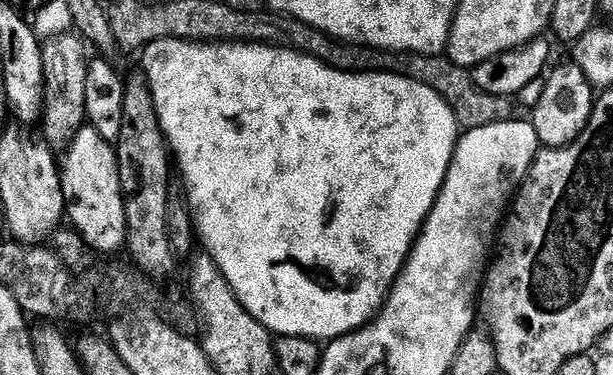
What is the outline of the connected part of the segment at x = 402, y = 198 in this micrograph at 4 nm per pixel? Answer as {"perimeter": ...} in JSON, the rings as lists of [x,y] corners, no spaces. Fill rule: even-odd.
{"perimeter":[[[236,40],[236,50],[227,50],[223,44],[201,44],[199,41],[189,41],[190,56],[188,57],[188,73],[182,80],[177,81],[179,88],[176,94],[160,94],[158,105],[156,106],[157,116],[160,118],[160,126],[167,139],[167,145],[174,155],[175,161],[180,161],[188,169],[188,175],[184,178],[184,186],[188,189],[188,206],[192,209],[192,222],[196,225],[196,230],[200,233],[200,242],[206,253],[216,261],[222,276],[234,288],[238,300],[259,322],[271,330],[273,335],[285,335],[290,338],[304,338],[311,340],[331,340],[340,338],[344,334],[350,334],[354,330],[359,330],[361,326],[367,325],[380,312],[380,307],[384,305],[389,297],[392,285],[396,283],[396,277],[404,269],[409,254],[412,253],[412,245],[416,242],[416,237],[420,234],[420,229],[428,218],[428,213],[432,211],[432,205],[436,202],[438,192],[444,183],[444,177],[448,171],[448,165],[452,163],[452,154],[456,150],[458,141],[458,123],[456,114],[452,107],[448,105],[438,92],[434,92],[426,84],[416,82],[403,74],[395,72],[353,72],[351,70],[339,70],[336,66],[329,66],[321,58],[315,58],[312,54],[305,54],[291,48],[285,48],[275,44],[265,44],[256,42],[256,50],[244,50],[244,40]],[[190,87],[192,94],[187,96],[184,88]]]}

